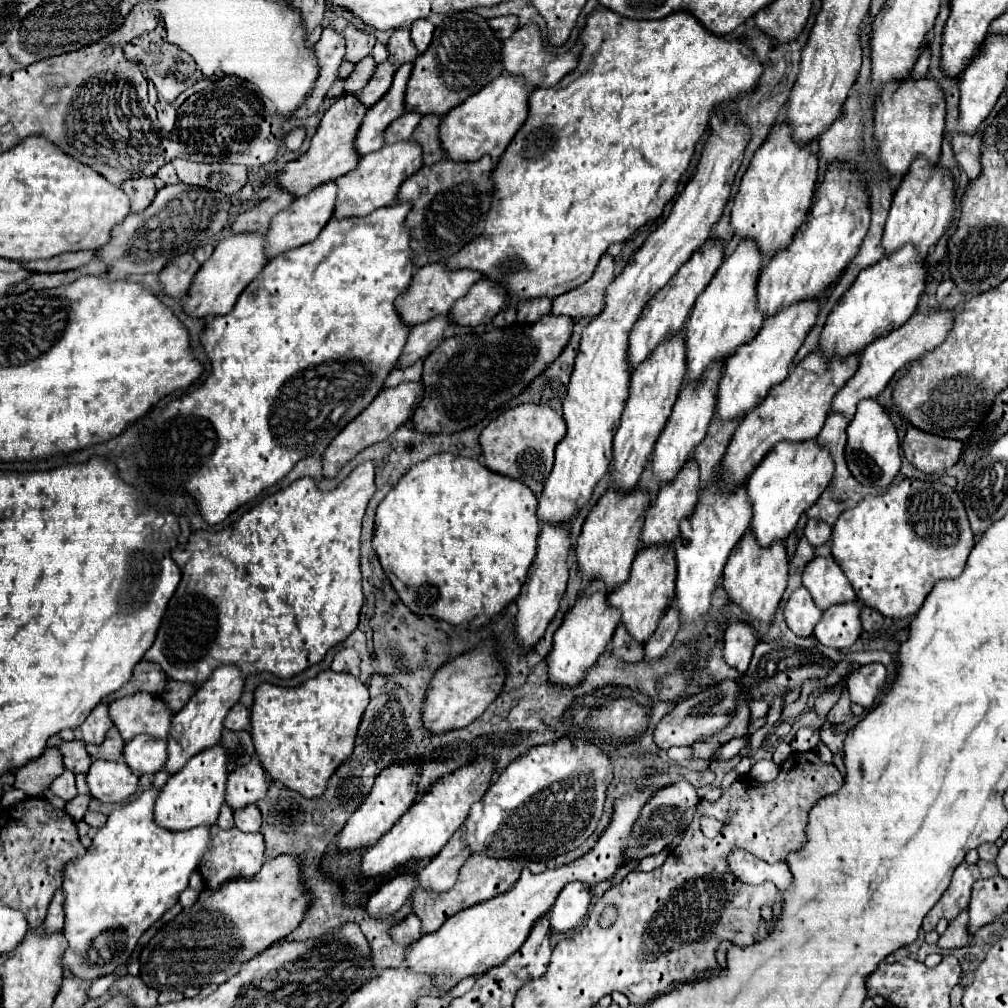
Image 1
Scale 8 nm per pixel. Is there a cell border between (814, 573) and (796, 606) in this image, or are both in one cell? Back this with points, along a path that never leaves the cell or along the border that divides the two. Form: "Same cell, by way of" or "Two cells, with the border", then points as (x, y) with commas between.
Two cells, with the border (802, 586), (806, 587), (809, 590), (809, 593), (811, 593), (815, 605), (817, 605), (817, 607), (824, 612)

